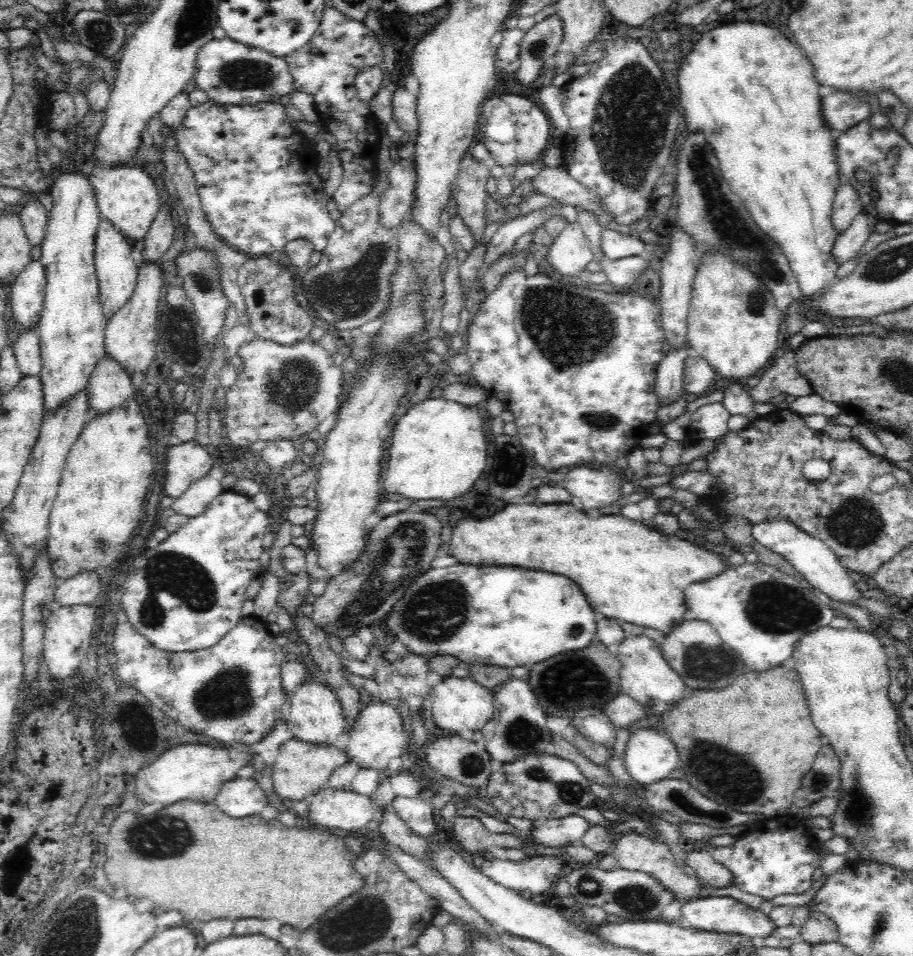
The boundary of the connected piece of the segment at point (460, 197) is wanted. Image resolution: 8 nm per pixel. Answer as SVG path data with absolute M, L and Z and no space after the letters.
M465 157L460 163L456 183L452 186L453 198L456 201L457 213L470 228L475 240L481 237L486 226L484 221L486 183L490 171L482 160Z

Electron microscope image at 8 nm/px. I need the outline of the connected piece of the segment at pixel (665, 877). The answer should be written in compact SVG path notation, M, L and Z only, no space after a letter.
M629 830L625 835L616 837L615 848L611 854L617 860L617 868L624 870L640 870L649 872L657 877L658 880L675 896L676 900L692 900L698 898L700 885L704 882L699 878L690 877L686 868L680 868L674 860L672 851L662 840L649 840L647 837Z

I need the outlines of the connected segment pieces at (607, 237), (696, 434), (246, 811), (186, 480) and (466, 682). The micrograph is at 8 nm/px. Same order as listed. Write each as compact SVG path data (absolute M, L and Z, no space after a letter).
M607 227L602 228L600 232L602 254L610 261L641 255L644 244L644 241L636 239L635 236L625 235Z
M720 402L704 404L692 413L687 434L692 439L710 438L710 440L714 440L728 432L727 422L730 415Z
M238 776L219 789L213 802L228 816L241 819L259 814L268 805L269 798L254 779Z
M194 439L172 445L166 452L166 482L160 492L172 499L179 498L213 467L214 461Z
M448 675L431 687L431 713L433 722L440 730L456 732L464 730L482 730L482 727L493 717L495 693L478 684L471 677L454 677Z

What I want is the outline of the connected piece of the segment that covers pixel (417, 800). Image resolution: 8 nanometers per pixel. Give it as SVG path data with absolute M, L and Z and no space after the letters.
M421 794L415 797L396 797L393 800L392 810L418 836L430 836L436 830L434 809L422 799Z

